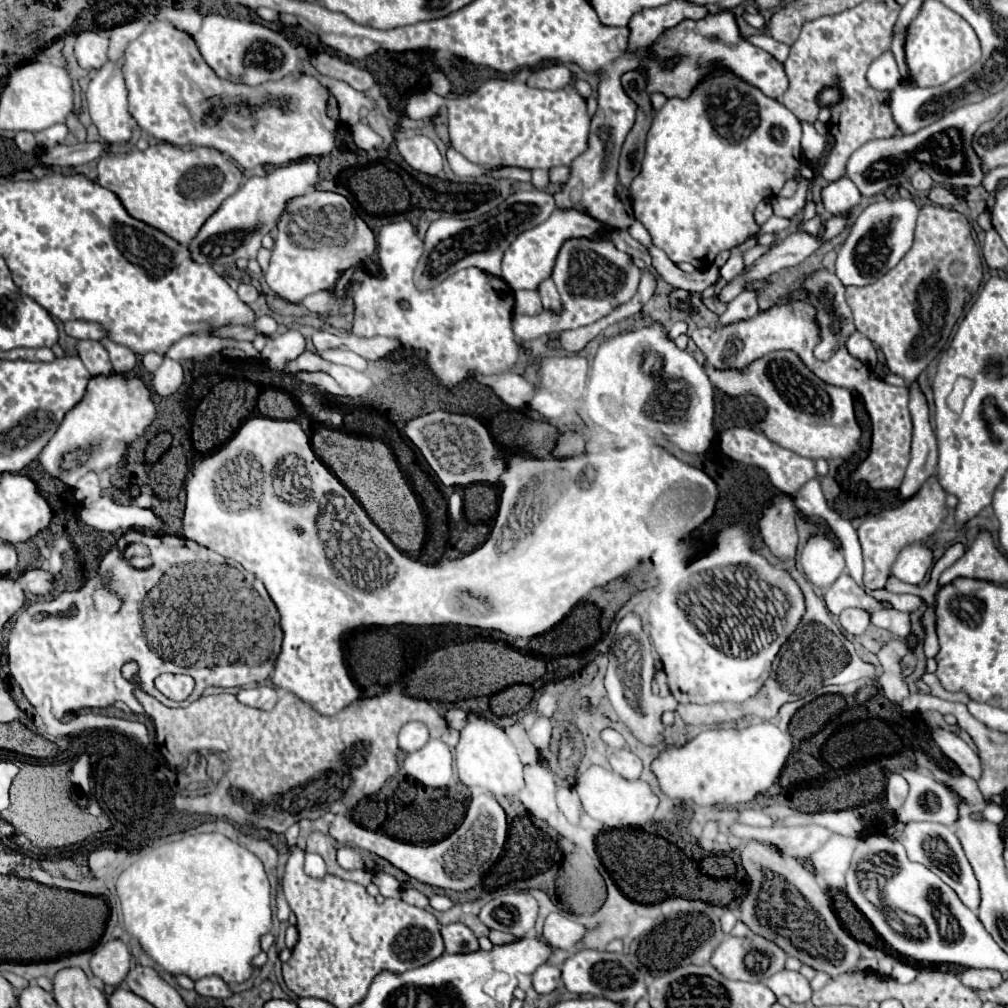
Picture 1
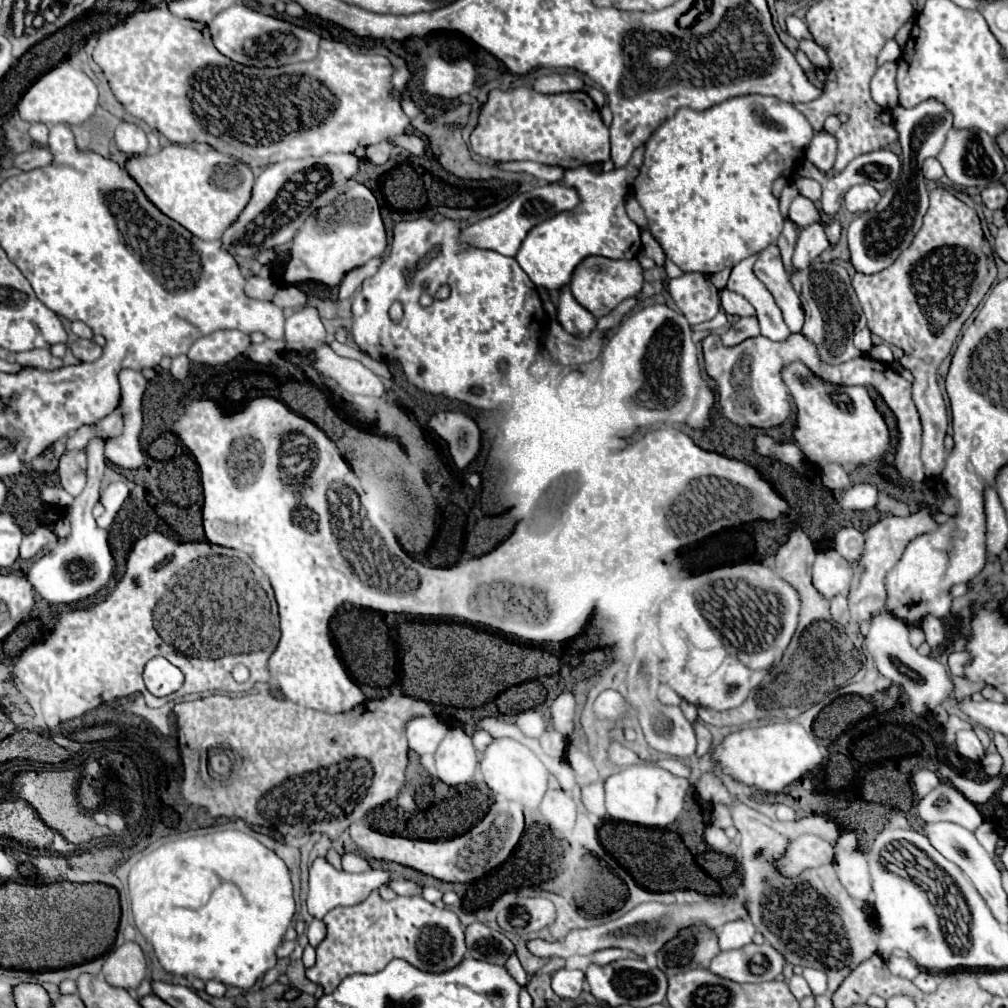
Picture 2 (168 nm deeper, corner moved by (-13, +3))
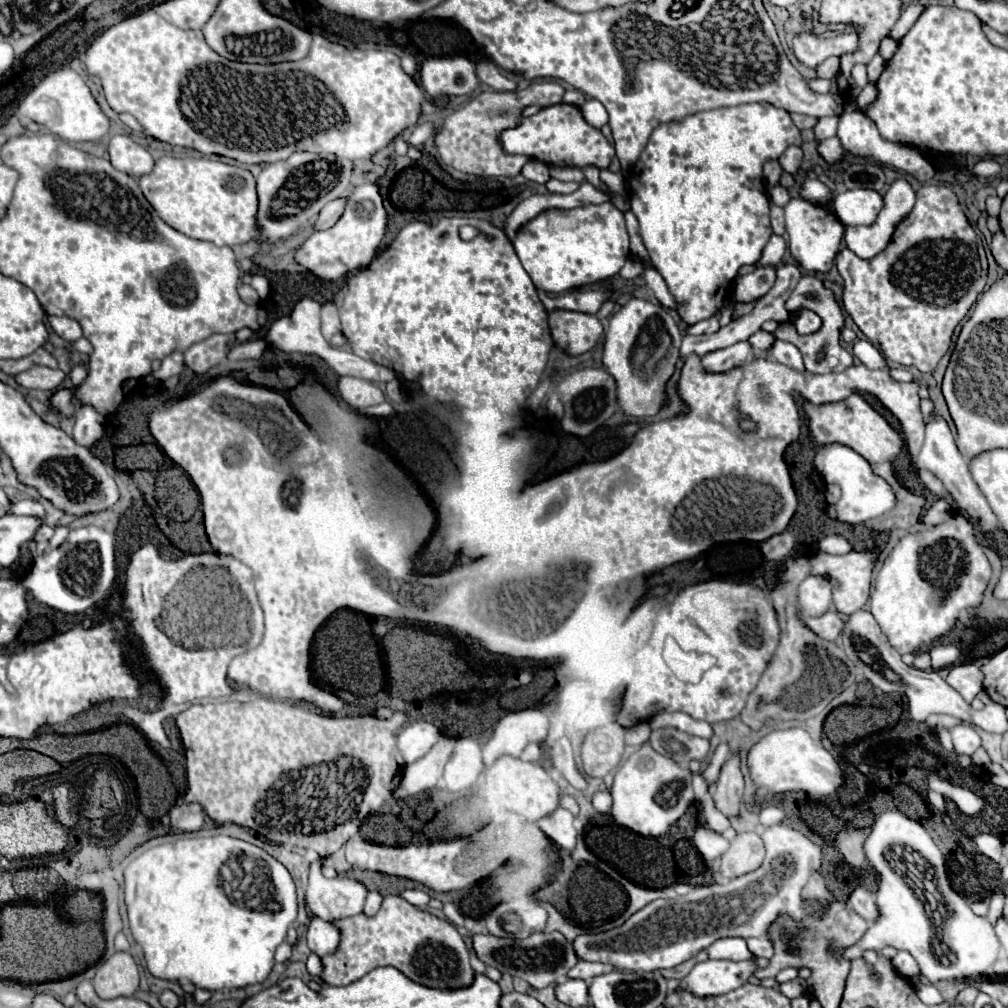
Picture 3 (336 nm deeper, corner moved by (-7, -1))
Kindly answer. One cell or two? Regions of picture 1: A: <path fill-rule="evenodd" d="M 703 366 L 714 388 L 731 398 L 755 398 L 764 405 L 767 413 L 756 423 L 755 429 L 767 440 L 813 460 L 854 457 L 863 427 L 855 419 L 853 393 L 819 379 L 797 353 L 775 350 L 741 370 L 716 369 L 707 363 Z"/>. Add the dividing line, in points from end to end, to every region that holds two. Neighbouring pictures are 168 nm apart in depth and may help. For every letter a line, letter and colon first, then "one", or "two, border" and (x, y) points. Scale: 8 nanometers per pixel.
A: one

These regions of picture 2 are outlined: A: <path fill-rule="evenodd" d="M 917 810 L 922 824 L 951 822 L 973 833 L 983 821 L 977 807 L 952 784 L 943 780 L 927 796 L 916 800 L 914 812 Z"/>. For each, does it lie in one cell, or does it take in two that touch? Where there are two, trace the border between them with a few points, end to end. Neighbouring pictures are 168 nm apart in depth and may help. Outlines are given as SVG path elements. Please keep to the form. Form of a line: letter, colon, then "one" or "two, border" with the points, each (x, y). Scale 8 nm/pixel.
A: one

